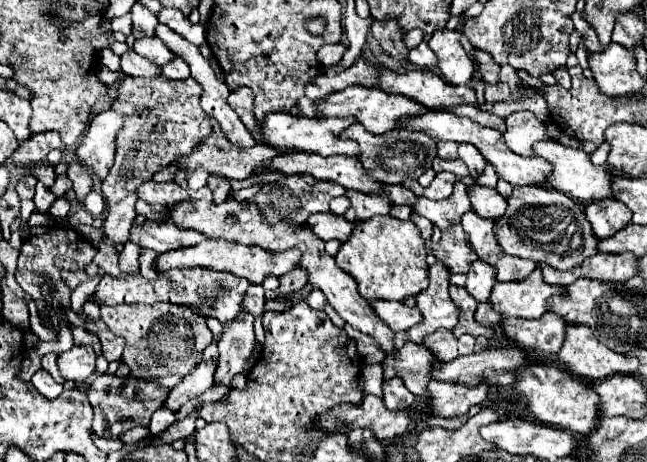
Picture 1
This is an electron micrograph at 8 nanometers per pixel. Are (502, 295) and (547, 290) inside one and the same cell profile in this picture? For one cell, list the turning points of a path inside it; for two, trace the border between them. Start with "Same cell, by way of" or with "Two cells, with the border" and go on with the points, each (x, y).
Same cell, by way of (517, 291)

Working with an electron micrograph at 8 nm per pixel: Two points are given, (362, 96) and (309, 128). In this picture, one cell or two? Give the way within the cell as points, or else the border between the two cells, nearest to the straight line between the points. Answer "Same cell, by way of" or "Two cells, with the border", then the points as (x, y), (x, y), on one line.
Two cells, with the border (318, 116), (336, 118), (354, 117), (356, 119), (356, 122)

